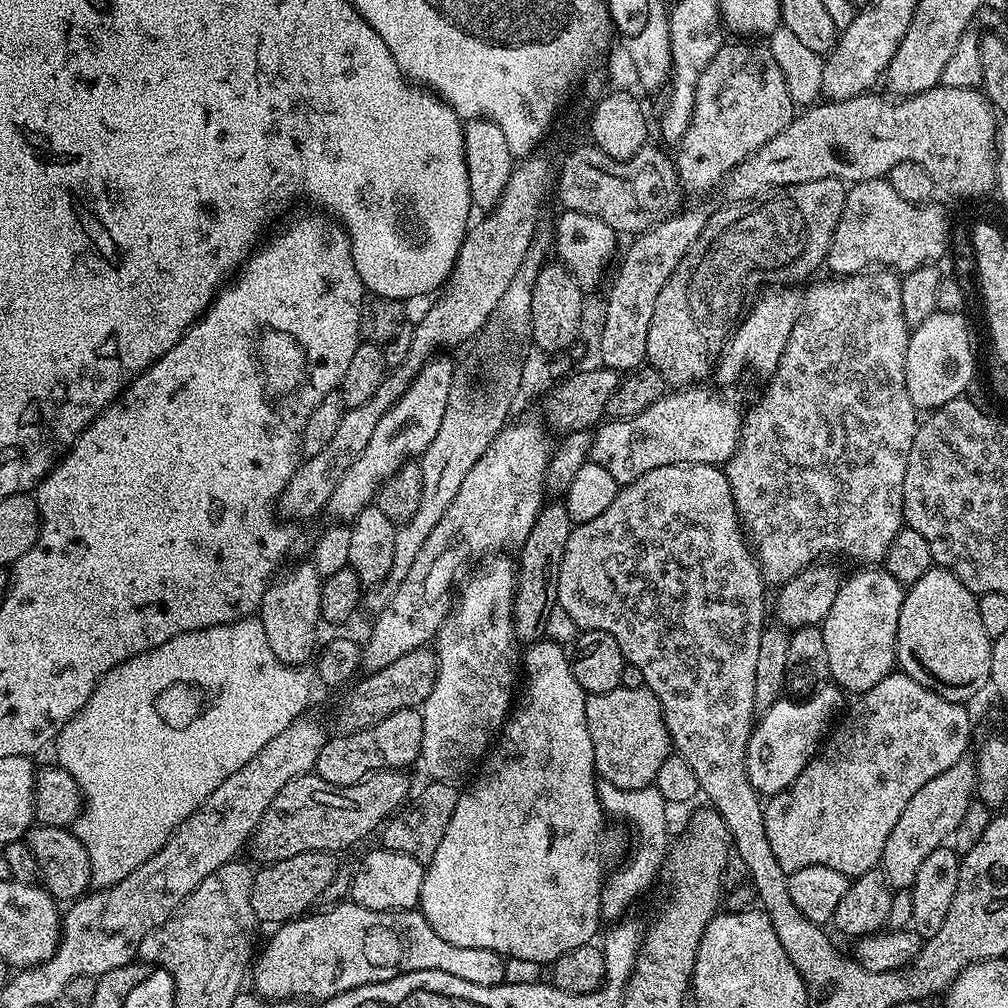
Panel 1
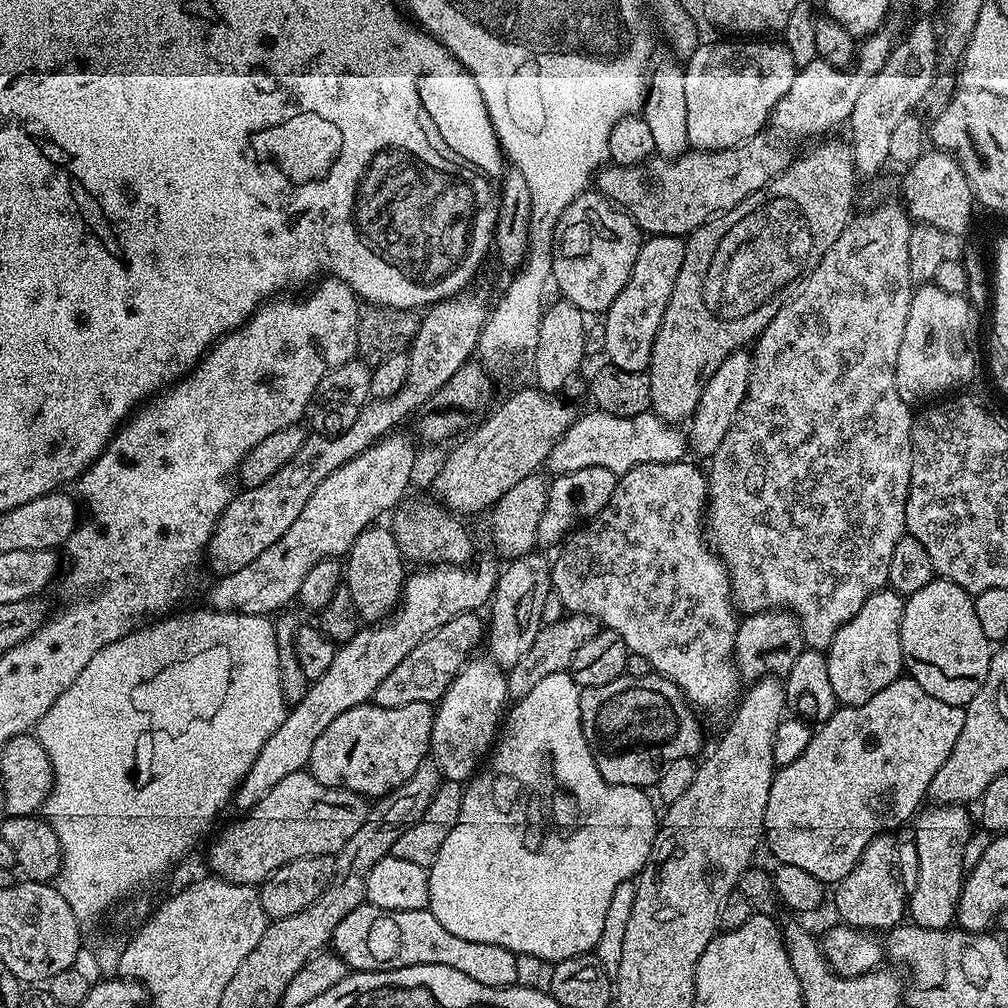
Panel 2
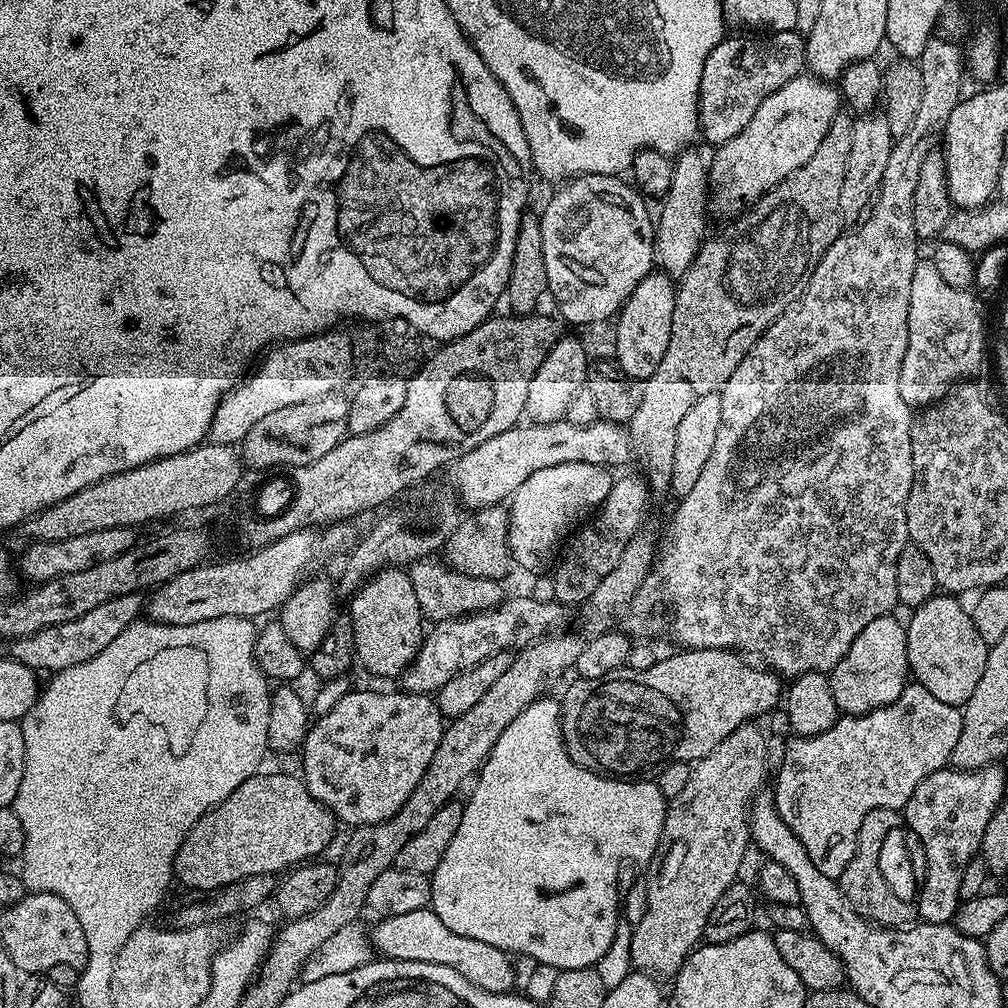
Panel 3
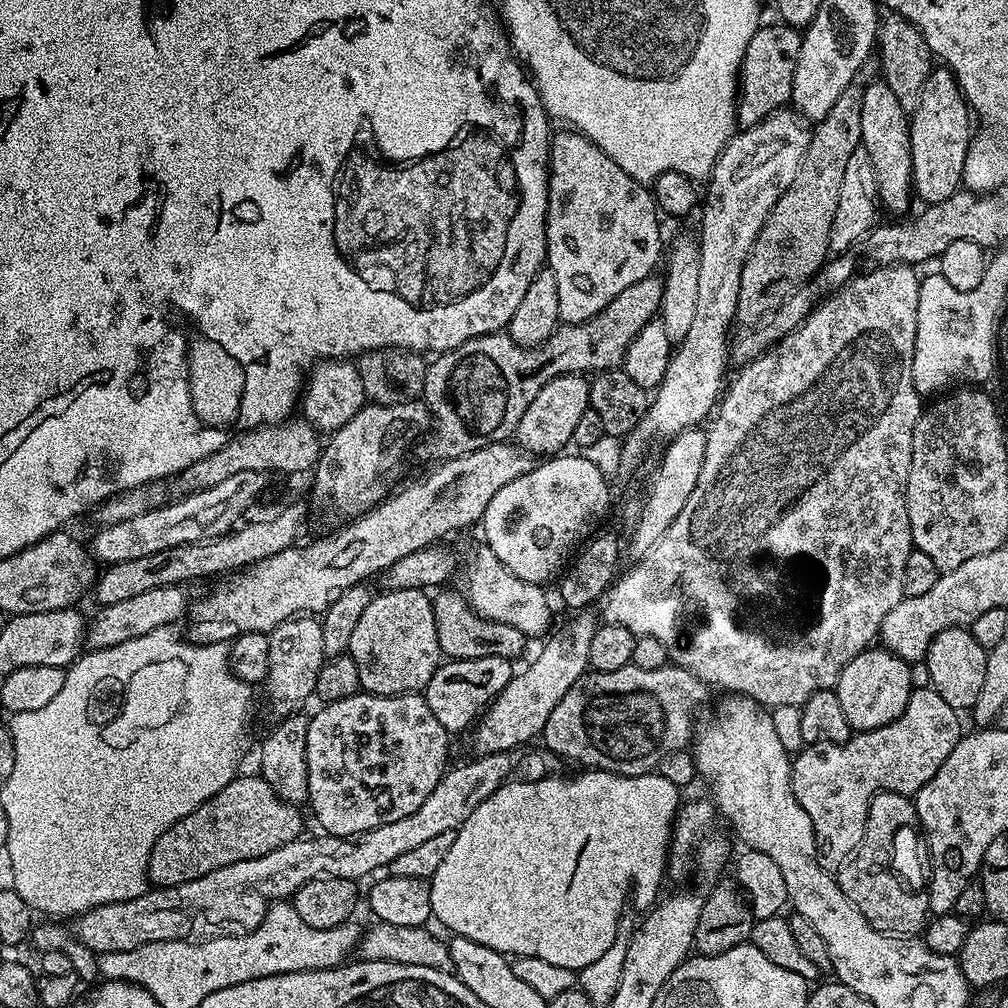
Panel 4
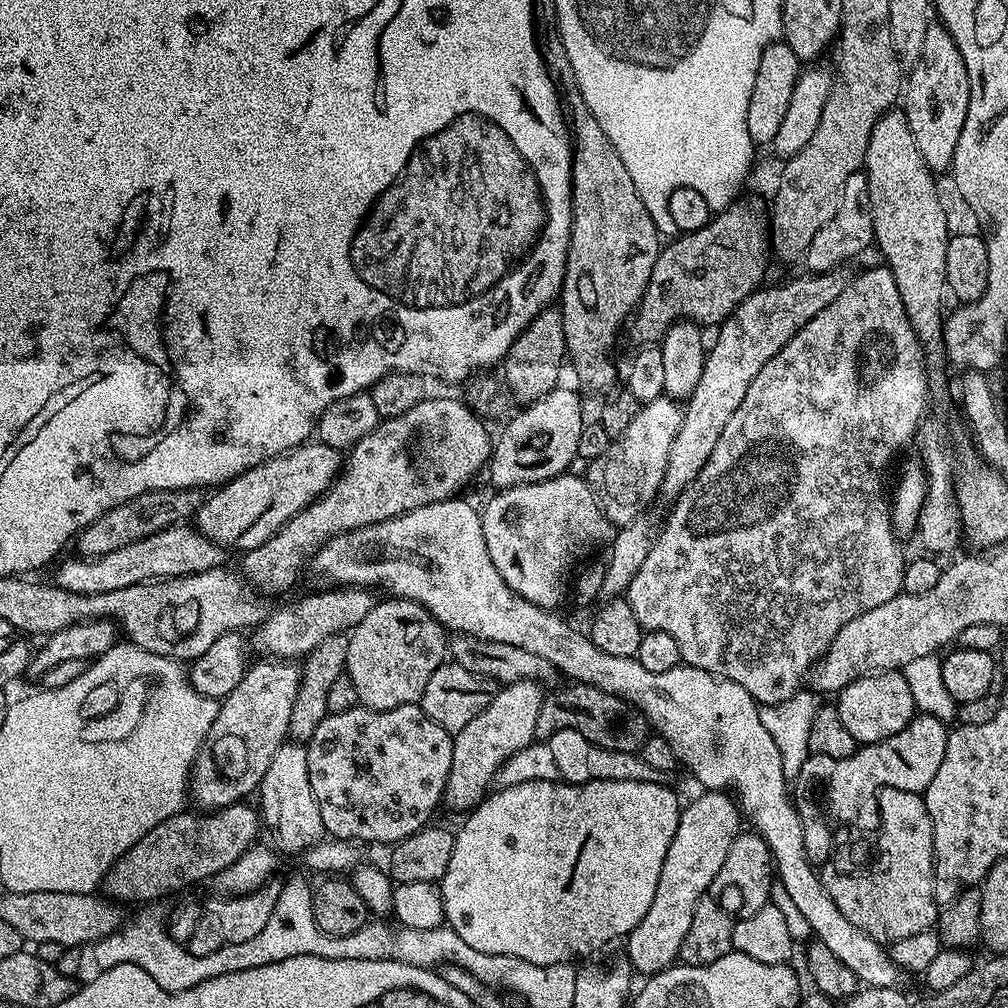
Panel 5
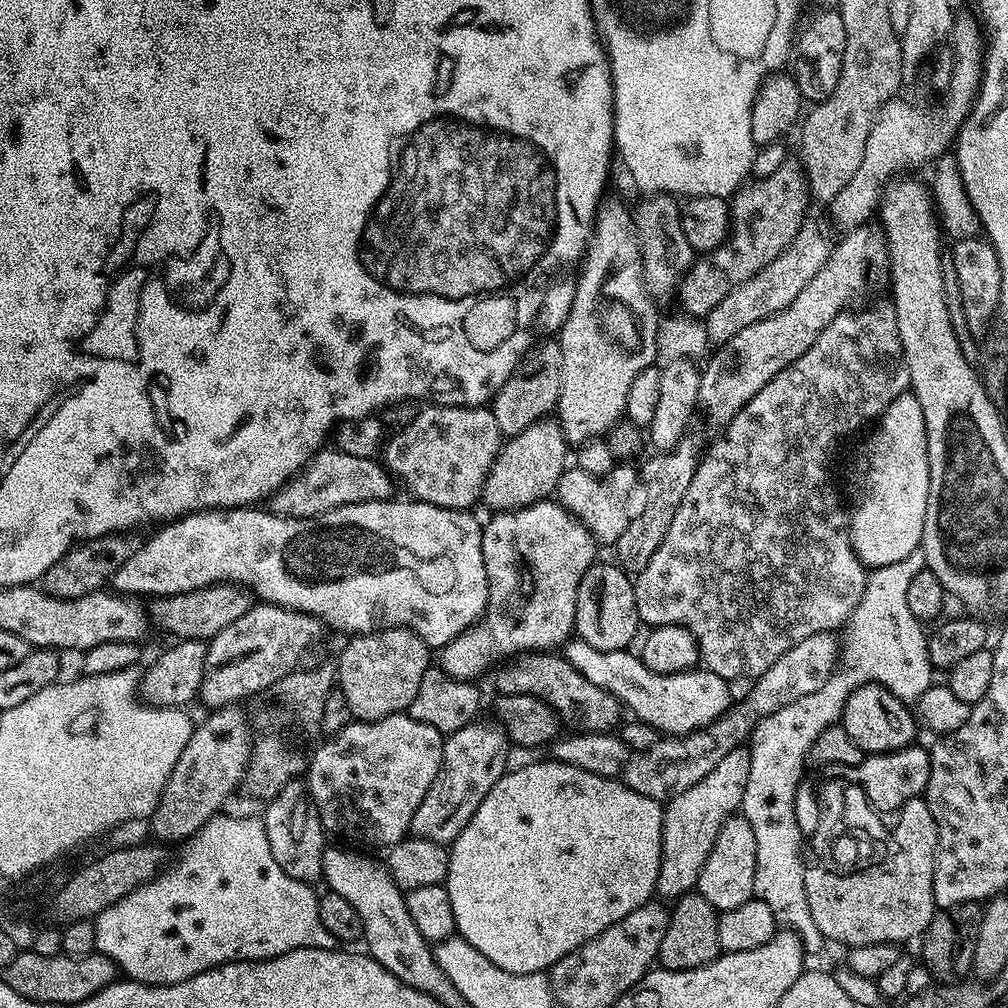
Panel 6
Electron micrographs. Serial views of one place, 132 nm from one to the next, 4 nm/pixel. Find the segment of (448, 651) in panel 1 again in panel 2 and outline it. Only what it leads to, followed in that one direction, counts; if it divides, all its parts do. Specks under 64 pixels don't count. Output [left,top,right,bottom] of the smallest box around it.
[430,658,510,781]

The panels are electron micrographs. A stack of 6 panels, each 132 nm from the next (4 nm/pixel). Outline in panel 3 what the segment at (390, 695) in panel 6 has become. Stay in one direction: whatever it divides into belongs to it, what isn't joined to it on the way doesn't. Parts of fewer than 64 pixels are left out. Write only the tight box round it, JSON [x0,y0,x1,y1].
[350,566,426,677]

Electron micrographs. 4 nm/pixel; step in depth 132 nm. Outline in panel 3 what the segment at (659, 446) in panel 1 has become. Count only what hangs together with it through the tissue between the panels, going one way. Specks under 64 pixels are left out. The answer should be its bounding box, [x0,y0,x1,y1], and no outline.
[450,418,634,509]

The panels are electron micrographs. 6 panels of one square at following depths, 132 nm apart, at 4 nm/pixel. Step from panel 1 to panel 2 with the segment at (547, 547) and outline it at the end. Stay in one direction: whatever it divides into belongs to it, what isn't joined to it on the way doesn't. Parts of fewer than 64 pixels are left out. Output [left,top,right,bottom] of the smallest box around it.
[486,550,552,670]

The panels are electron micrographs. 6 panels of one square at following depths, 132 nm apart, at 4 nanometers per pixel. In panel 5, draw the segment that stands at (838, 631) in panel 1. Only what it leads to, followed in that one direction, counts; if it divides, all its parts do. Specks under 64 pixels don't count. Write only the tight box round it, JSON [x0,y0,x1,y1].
[834,671,918,745]

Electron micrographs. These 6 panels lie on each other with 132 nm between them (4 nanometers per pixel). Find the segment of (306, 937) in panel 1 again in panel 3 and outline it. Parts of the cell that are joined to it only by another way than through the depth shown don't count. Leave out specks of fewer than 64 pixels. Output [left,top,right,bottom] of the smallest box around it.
[370,907,516,992]

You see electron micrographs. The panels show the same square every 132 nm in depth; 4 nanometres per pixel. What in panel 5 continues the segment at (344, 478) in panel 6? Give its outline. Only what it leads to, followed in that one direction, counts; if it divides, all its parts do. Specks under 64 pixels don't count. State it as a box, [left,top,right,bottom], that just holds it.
[194,442,342,553]

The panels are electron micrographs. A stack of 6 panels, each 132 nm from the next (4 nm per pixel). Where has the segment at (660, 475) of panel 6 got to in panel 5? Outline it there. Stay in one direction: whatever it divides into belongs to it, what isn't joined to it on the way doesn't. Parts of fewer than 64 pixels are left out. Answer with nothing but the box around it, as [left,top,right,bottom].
[660,267,850,502]

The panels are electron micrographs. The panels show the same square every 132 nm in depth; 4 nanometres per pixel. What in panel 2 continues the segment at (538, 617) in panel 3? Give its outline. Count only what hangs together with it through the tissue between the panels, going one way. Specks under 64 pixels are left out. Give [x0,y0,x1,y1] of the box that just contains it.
[374,612,486,708]

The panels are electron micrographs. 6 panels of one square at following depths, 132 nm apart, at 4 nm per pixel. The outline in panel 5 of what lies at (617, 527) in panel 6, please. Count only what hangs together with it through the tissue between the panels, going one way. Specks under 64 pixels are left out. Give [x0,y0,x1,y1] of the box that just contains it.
[586,395,684,526]

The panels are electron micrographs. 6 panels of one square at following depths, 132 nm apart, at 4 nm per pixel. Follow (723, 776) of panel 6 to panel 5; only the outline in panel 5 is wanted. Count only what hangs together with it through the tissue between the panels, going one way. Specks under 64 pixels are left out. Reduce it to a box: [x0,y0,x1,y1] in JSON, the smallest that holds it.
[626,790,742,978]

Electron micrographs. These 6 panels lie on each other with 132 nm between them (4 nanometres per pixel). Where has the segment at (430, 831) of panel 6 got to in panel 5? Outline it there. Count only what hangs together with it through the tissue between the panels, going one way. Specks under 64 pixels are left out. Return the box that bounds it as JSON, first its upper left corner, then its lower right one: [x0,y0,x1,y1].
[442,680,545,814]

